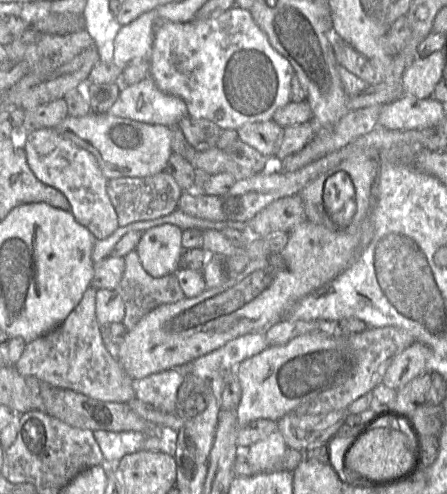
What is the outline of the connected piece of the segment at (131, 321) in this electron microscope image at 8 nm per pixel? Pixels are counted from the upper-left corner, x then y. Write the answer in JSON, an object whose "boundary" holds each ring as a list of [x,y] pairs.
{"boundary":[[[136,250],[125,256],[125,270],[115,290],[124,301],[125,315],[122,323],[127,331],[132,330],[146,314],[158,306],[176,303],[185,298],[176,274],[173,273],[160,278],[152,277],[143,268]]]}

